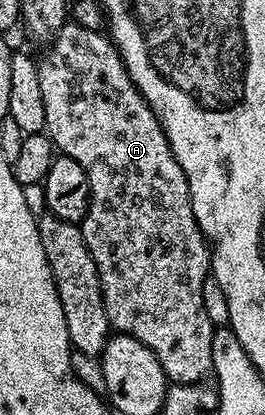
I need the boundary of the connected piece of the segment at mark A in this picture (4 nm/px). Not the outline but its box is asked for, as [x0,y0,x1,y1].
[38,23,216,385]

